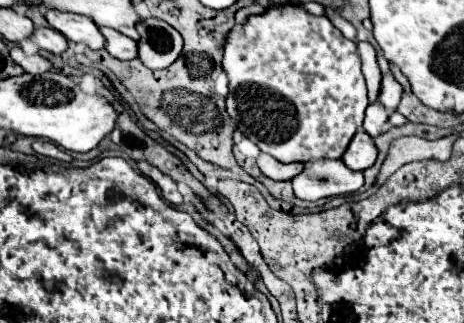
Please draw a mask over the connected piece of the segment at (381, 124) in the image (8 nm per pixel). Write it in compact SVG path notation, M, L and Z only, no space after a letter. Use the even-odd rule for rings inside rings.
M372 103L366 109L366 119L364 119L364 129L370 137L378 137L380 133L384 133L386 123L388 123L388 109L382 103Z

